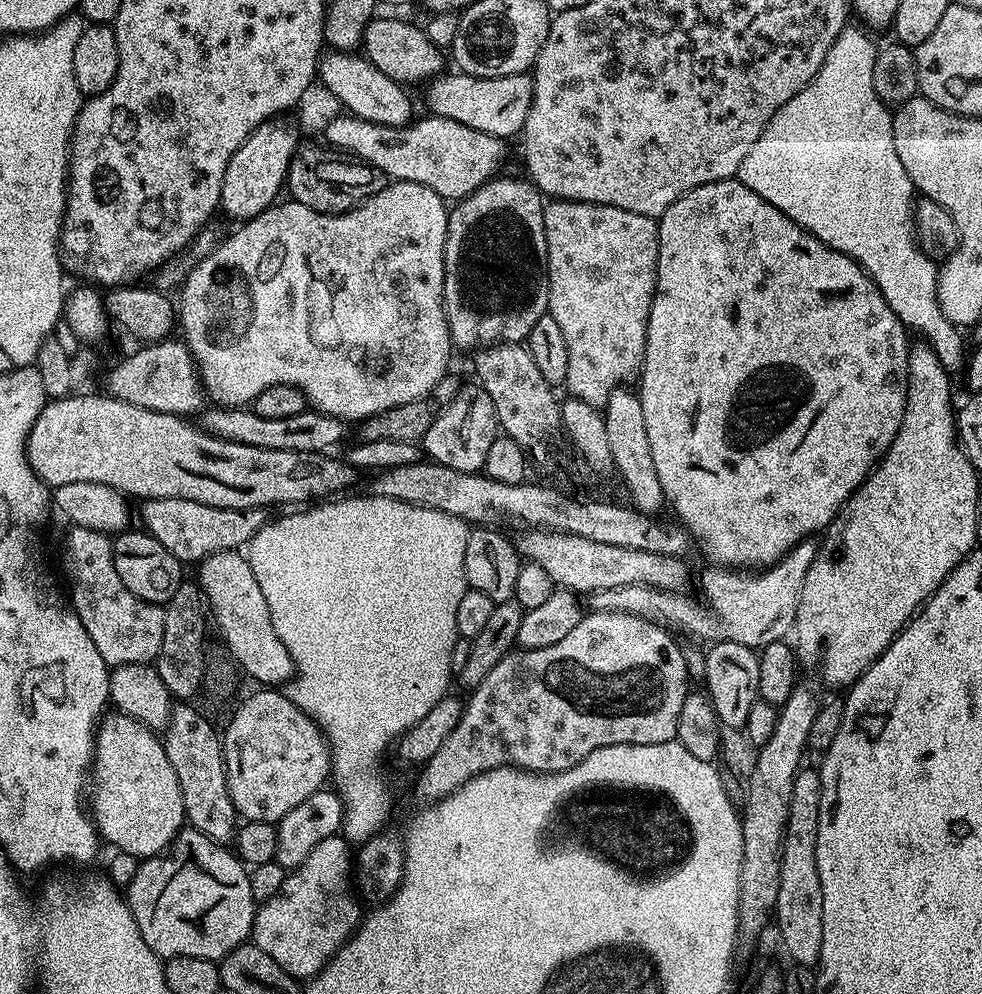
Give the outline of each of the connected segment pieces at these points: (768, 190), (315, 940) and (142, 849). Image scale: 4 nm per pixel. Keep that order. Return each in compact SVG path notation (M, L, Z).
M846 26L838 34L814 79L770 118L762 138L758 138L754 150L742 160L738 179L825 247L856 261L905 329L921 332L928 339L927 347L945 368L954 370L964 356L964 340L960 337L961 329L943 313L938 264L927 251L920 249L912 179L906 174L906 166L902 166L902 158L898 158L898 150L894 150L892 112L874 90L878 44L862 29L852 27Z
M337 834L318 842L311 854L297 868L291 869L280 893L257 907L251 939L292 977L319 976L340 949L348 943L361 923L362 912L360 916L360 904L356 901L357 893L354 891L354 852L353 849L352 852L348 849L348 844L342 837L343 835Z
M115 715L103 721L96 736L94 766L100 782L92 816L107 843L137 860L148 859L167 851L185 827L185 804L161 737L129 716Z

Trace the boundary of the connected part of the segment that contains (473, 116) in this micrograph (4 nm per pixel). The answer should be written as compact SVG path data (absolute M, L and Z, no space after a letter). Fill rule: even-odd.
M519 72L509 76L470 76L467 74L455 74L456 76L444 76L440 74L431 81L426 96L426 106L434 106L434 110L440 110L440 116L444 112L452 114L454 122L460 122L462 126L470 126L470 130L480 130L491 136L507 138L521 131L528 117L528 111L532 105L532 78L531 75Z

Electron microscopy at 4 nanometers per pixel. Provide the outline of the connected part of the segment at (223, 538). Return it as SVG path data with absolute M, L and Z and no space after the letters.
M145 499L140 516L145 531L166 547L181 563L200 562L222 551L239 549L247 545L268 522L267 511L260 508L220 508L194 502L193 499Z

